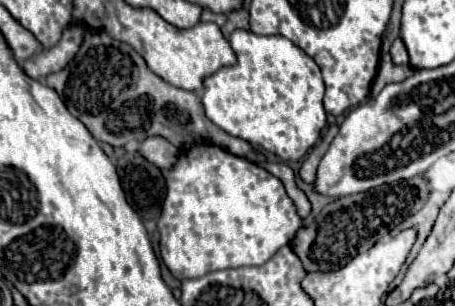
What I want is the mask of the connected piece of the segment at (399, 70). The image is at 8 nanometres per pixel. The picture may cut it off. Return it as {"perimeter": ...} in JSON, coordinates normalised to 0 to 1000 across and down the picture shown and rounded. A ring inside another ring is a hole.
{"perimeter":[[[840,176],[835,183],[835,216],[831,216],[831,242],[818,268],[818,288],[813,288],[813,314],[818,320],[831,310],[831,301],[848,281],[848,275],[862,275],[862,268],[884,268],[892,261],[897,248],[905,248],[910,229],[901,216],[870,216],[862,209],[857,196],[857,176]]]}

